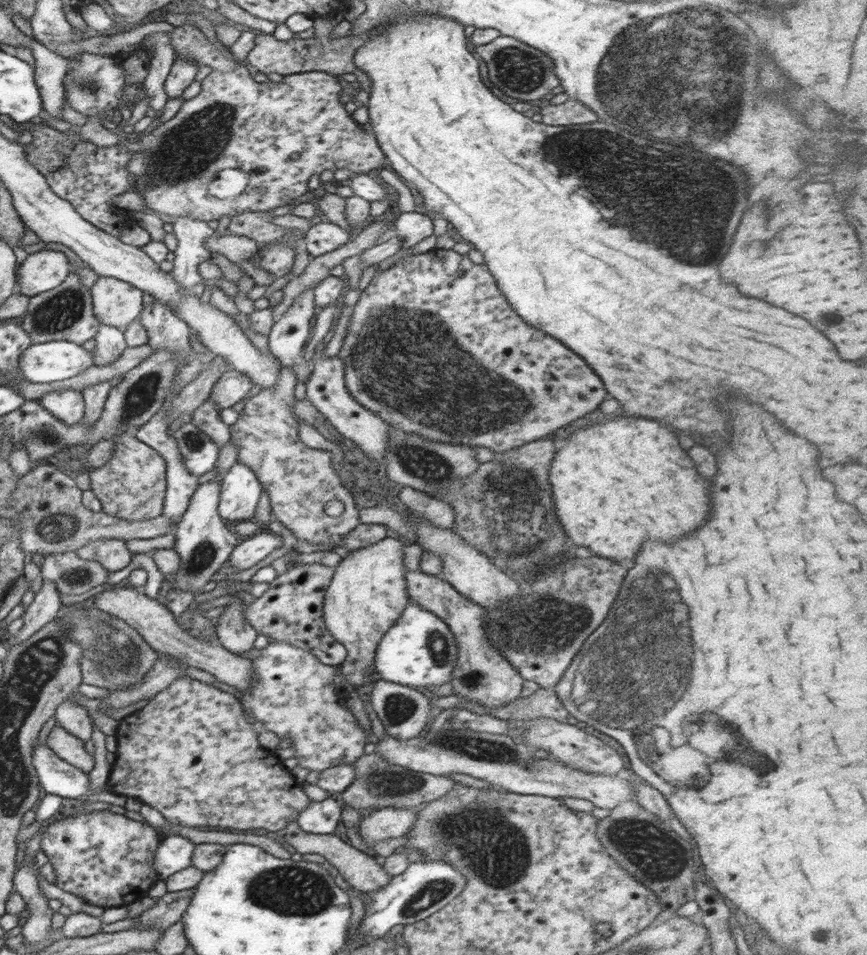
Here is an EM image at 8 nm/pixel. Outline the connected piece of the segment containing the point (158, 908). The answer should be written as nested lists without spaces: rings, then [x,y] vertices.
[[[195,887],[178,892],[167,892],[158,899],[156,905],[150,907],[138,918],[138,923],[132,929],[156,929],[162,932],[180,921],[188,906],[190,906]]]

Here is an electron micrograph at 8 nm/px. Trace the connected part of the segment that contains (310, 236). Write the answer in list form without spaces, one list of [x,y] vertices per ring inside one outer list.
[[[321,222],[305,231],[304,244],[311,258],[332,252],[346,245],[353,237],[347,228],[333,222]]]

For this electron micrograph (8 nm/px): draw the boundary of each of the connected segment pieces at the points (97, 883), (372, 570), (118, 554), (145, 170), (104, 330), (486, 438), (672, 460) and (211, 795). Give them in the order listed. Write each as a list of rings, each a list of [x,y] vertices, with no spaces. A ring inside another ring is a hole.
[[[108,809],[66,818],[70,819],[60,819],[49,825],[41,841],[41,850],[54,868],[58,888],[104,909],[128,906],[147,896],[149,888],[160,879],[154,868],[154,855],[162,837],[152,825],[127,818],[123,812],[108,812]]]
[[[389,535],[376,544],[354,550],[344,557],[335,567],[335,573],[326,589],[323,604],[323,619],[326,628],[334,638],[347,650],[344,662],[340,664],[342,675],[355,688],[364,688],[373,682],[372,667],[375,665],[375,654],[381,638],[394,626],[409,603],[405,572],[408,571],[402,562],[403,539]]]
[[[121,539],[94,540],[83,545],[75,553],[82,560],[98,561],[111,573],[126,568],[130,564],[132,555]]]
[[[184,24],[168,34],[166,44],[172,44],[175,60],[190,59],[199,67],[210,66],[213,71],[202,81],[200,93],[185,100],[174,117],[151,132],[134,136],[137,143],[129,149],[132,154],[127,168],[135,176],[132,190],[142,195],[148,209],[175,217],[183,216],[187,209],[193,218],[210,222],[226,215],[233,217],[246,211],[264,212],[284,206],[290,200],[310,192],[308,180],[324,170],[336,171],[346,166],[352,174],[362,174],[387,166],[384,151],[379,147],[373,131],[358,124],[344,109],[340,93],[346,85],[337,76],[310,71],[292,73],[285,76],[281,83],[258,83],[242,62],[232,61],[224,55],[224,51],[217,50],[199,27]],[[136,145],[144,146],[140,156],[136,156]],[[226,168],[240,168],[249,178],[246,190],[230,201],[208,195],[216,173]]]
[[[101,324],[93,338],[96,341],[92,351],[94,365],[104,366],[118,360],[127,347],[124,334],[114,326]]]
[[[434,249],[426,254],[406,256],[385,272],[376,271],[372,281],[362,290],[358,302],[353,307],[350,325],[338,357],[343,360],[345,386],[350,396],[358,404],[376,413],[386,424],[394,425],[400,431],[422,435],[424,439],[434,442],[463,444],[469,447],[484,446],[495,453],[503,453],[533,440],[548,438],[557,428],[566,426],[591,411],[597,414],[600,404],[607,398],[600,378],[581,356],[572,352],[553,336],[526,324],[510,307],[485,264],[472,263],[468,255],[458,254],[454,250]],[[458,271],[463,271],[464,274],[456,276]]]
[[[620,418],[592,424],[570,436],[570,444],[560,450],[550,468],[550,484],[560,524],[568,536],[598,556],[623,563],[634,560],[648,540],[672,542],[708,520],[710,490],[706,480],[696,472],[690,456],[680,448],[676,434],[646,418]]]
[[[183,676],[178,680],[170,683],[168,688],[161,690],[150,698],[149,703],[142,709],[134,711],[131,715],[127,715],[120,722],[120,729],[116,736],[120,741],[120,747],[115,752],[116,760],[112,765],[112,772],[107,780],[110,786],[110,792],[116,795],[123,795],[125,797],[134,797],[141,801],[144,805],[158,811],[163,817],[172,822],[172,824],[182,824],[182,826],[219,826],[236,828],[236,830],[246,831],[254,828],[264,828],[267,831],[276,832],[281,828],[286,827],[290,820],[297,820],[299,812],[302,809],[308,808],[311,804],[308,796],[306,796],[302,784],[289,773],[289,767],[283,765],[274,751],[264,750],[258,742],[258,733],[253,730],[253,724],[246,720],[246,713],[243,710],[241,702],[238,697],[229,692],[222,691],[210,684],[204,684],[199,680]]]

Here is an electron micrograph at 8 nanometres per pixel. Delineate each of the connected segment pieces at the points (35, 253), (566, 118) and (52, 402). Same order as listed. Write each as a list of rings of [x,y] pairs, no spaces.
[[[41,246],[23,254],[21,263],[16,271],[16,294],[28,298],[60,286],[70,274],[69,261],[62,252]]]
[[[574,99],[557,105],[548,105],[537,109],[542,114],[542,123],[550,126],[570,126],[598,122],[599,116],[586,105]]]
[[[60,390],[44,394],[38,402],[51,412],[59,421],[68,426],[84,420],[85,403],[81,392],[76,390]]]

